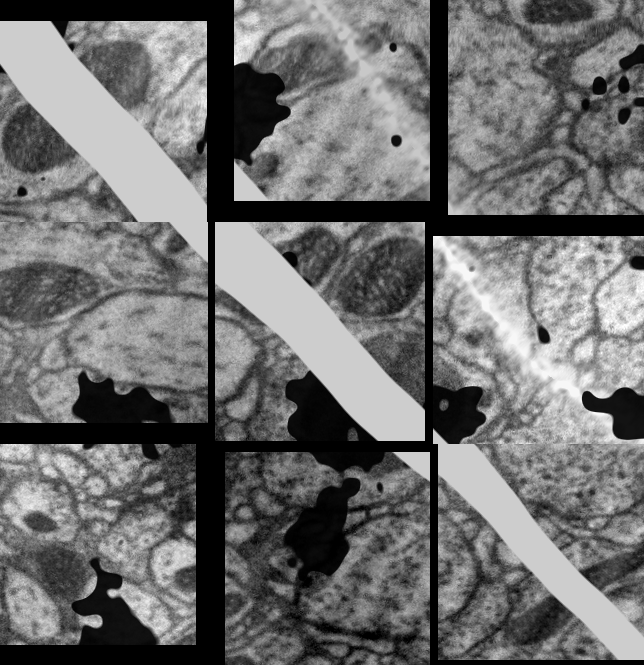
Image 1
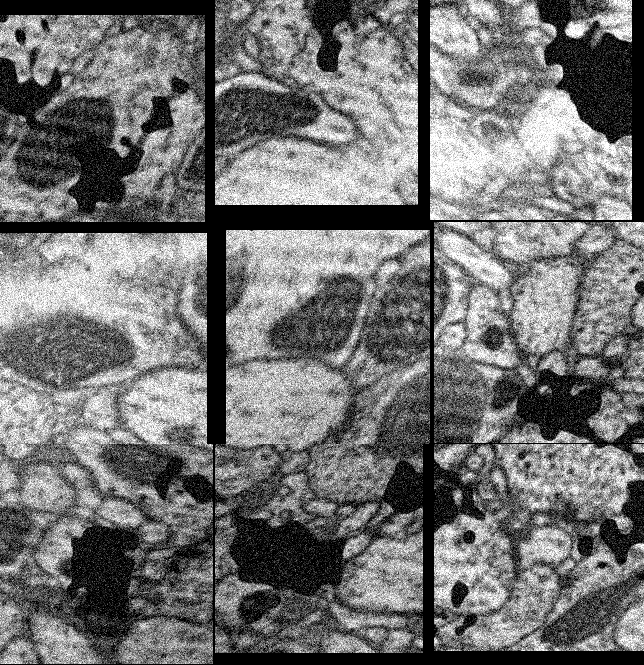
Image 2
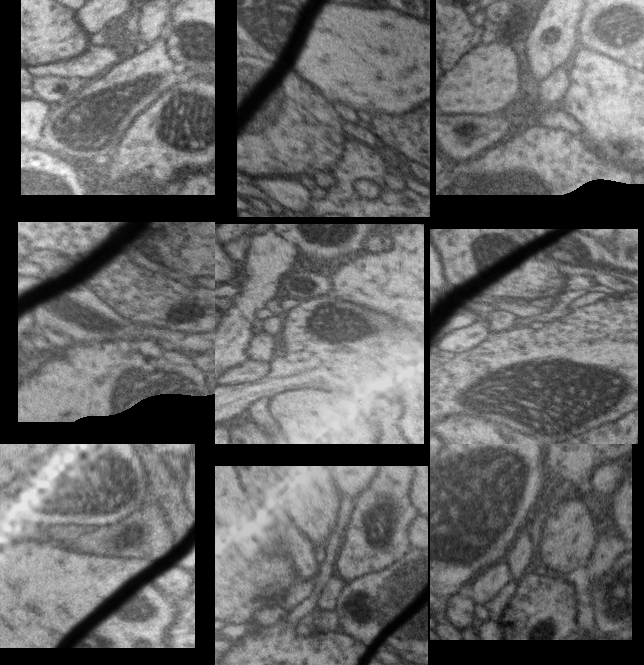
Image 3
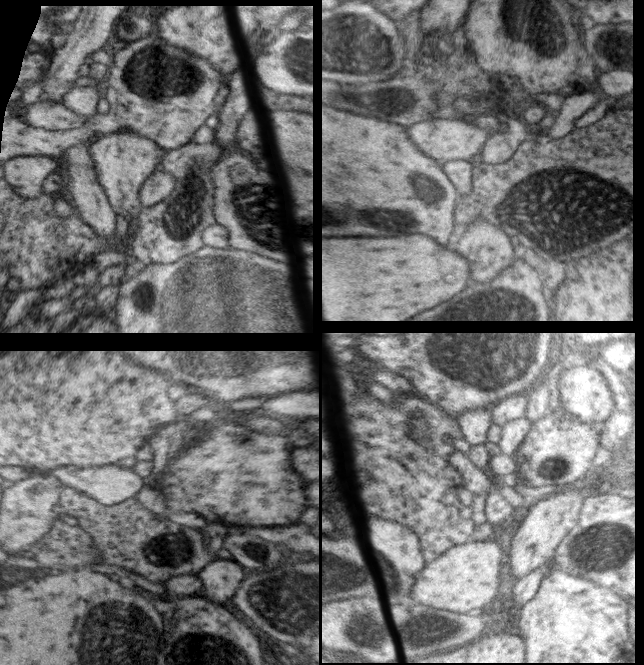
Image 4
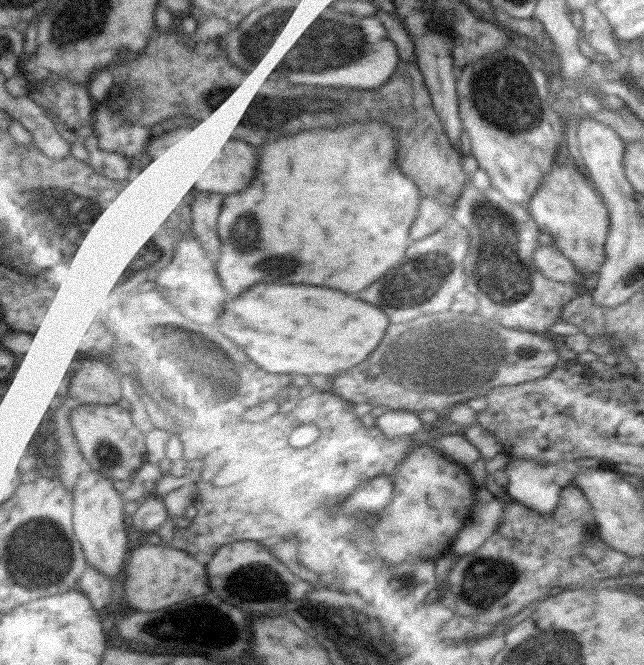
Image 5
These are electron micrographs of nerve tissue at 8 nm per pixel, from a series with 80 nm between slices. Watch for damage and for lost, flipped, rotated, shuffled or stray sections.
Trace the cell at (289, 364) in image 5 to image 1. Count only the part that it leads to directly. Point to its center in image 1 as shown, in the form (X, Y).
(181, 343)

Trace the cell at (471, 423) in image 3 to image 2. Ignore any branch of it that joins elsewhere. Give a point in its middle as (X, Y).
(98, 413)

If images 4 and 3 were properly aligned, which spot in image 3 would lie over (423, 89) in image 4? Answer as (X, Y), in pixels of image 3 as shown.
(162, 517)

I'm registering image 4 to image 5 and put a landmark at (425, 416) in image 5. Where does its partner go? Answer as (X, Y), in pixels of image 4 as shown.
(252, 397)

